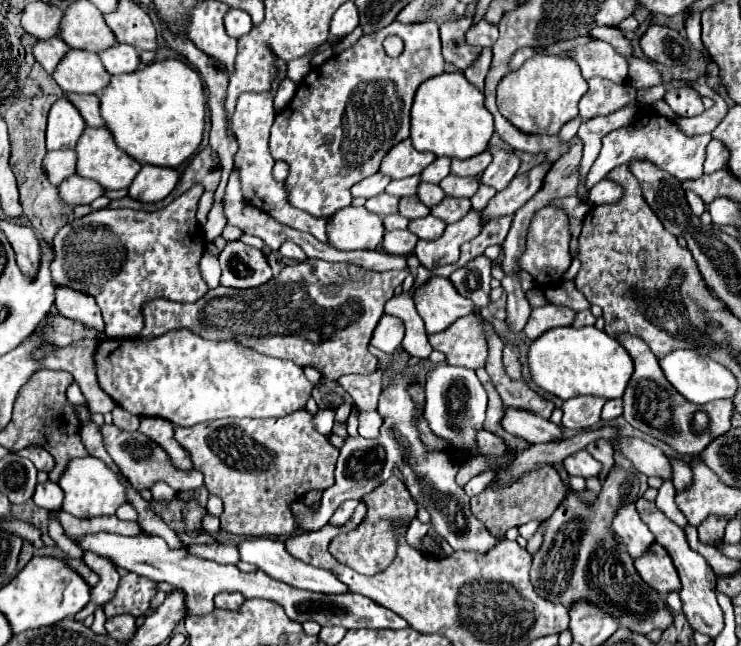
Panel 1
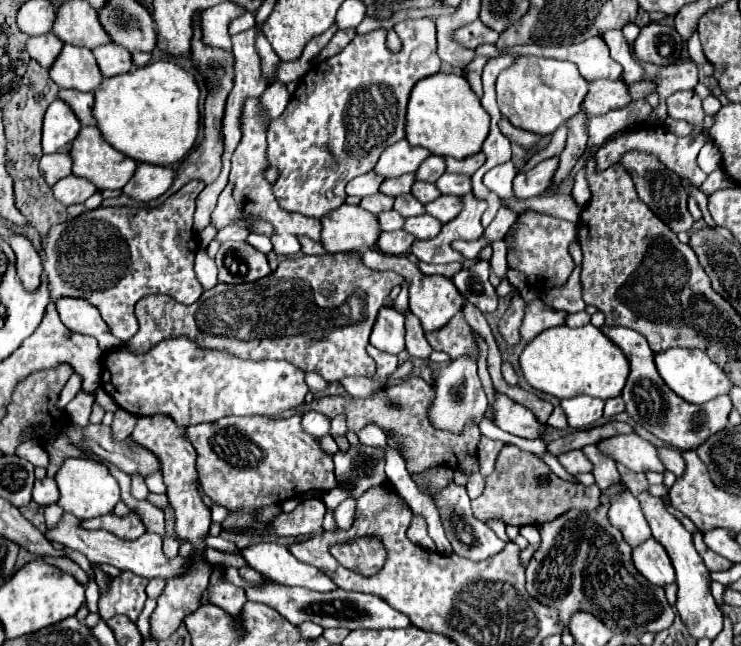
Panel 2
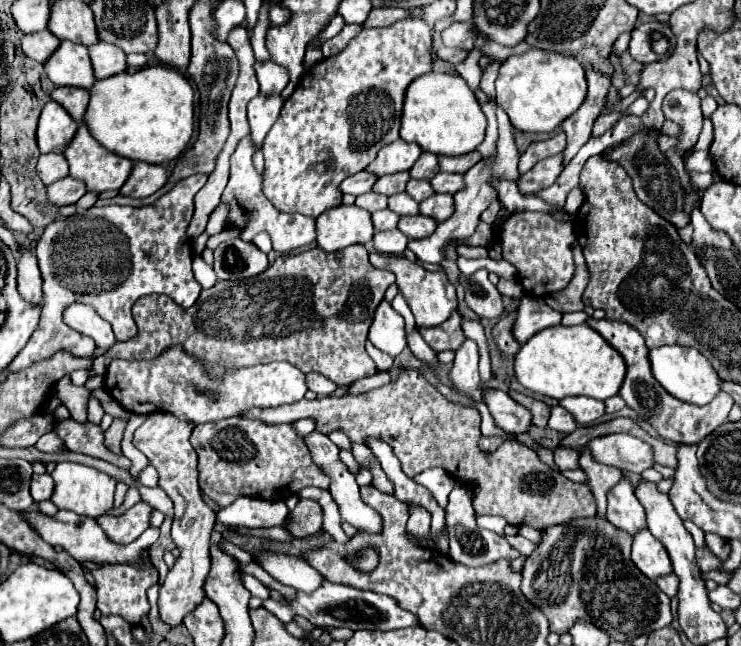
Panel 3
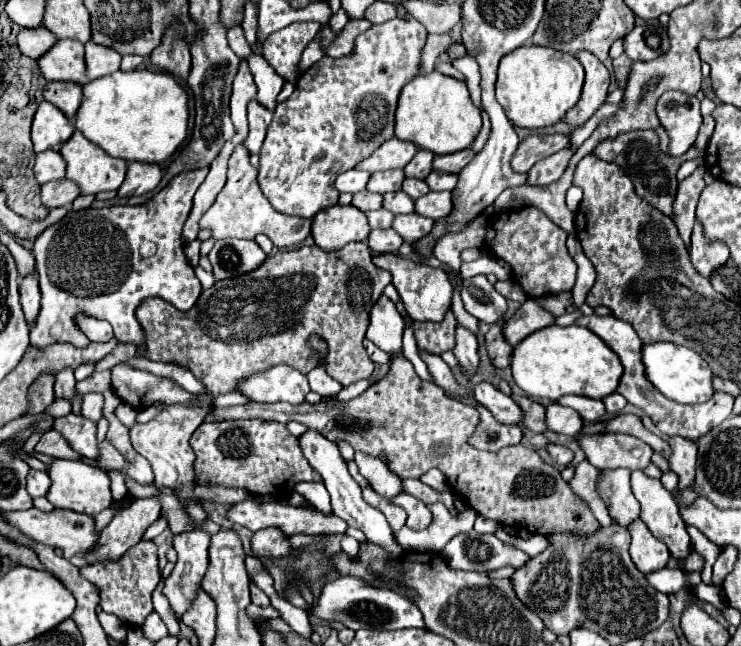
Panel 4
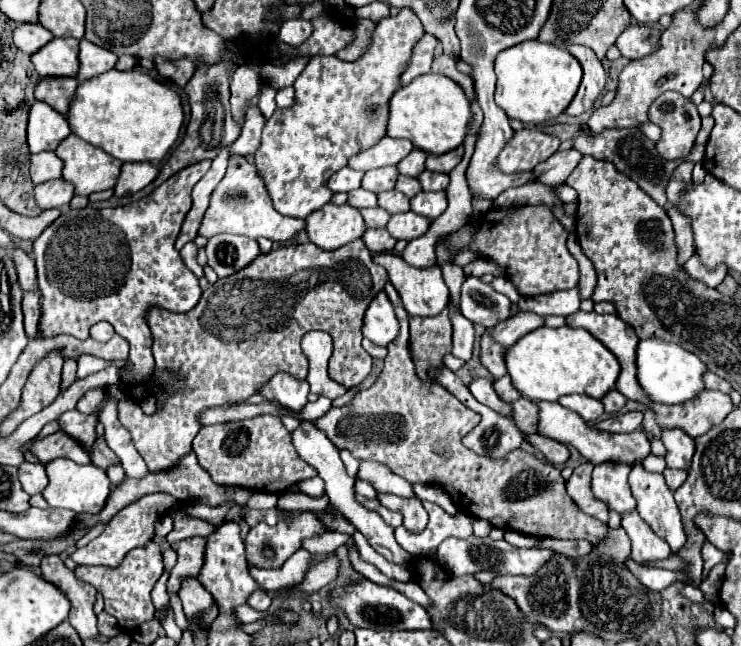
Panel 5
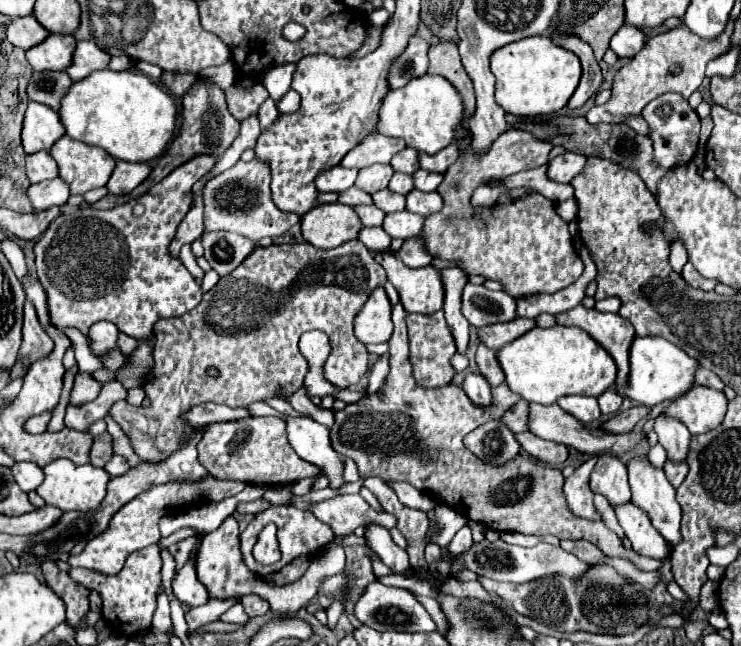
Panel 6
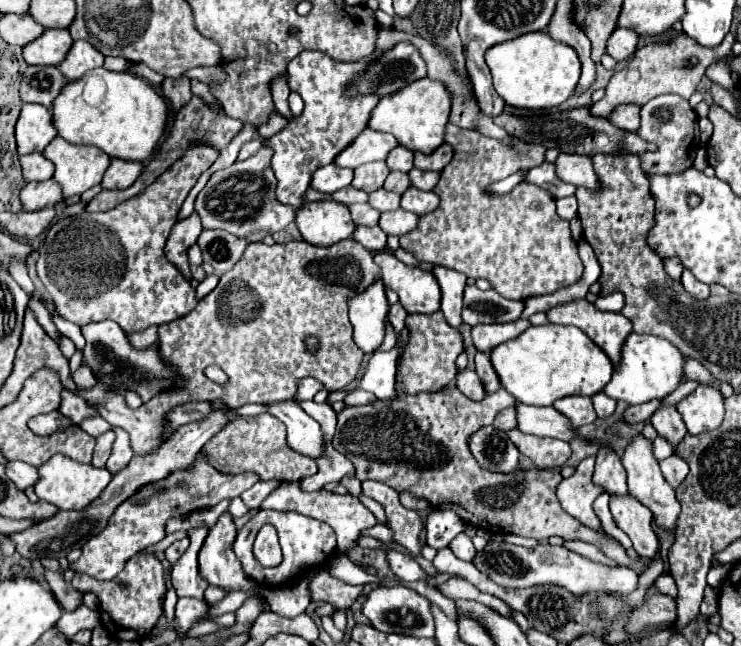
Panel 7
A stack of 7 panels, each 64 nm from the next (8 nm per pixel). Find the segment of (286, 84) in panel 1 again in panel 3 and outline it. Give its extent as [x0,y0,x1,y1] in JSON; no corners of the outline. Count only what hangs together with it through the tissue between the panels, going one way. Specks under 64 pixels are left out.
[248,94,284,144]

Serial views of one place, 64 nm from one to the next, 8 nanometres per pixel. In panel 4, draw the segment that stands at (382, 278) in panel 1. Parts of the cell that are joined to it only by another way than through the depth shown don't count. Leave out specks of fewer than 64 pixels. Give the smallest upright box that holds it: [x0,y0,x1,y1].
[95,242,392,394]

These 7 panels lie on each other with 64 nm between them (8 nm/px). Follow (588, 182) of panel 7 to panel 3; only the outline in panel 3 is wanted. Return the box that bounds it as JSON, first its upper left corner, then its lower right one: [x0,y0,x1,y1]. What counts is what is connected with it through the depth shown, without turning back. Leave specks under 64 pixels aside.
[518,154,562,194]

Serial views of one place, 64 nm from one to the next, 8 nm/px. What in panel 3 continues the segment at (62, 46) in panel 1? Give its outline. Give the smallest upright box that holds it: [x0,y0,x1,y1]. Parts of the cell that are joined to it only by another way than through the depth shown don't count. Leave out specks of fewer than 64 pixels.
[22,30,60,64]

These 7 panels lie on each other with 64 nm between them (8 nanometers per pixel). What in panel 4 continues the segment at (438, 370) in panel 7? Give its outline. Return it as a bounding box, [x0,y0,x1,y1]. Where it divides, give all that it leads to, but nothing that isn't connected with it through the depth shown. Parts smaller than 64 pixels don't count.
[414,312,456,354]

